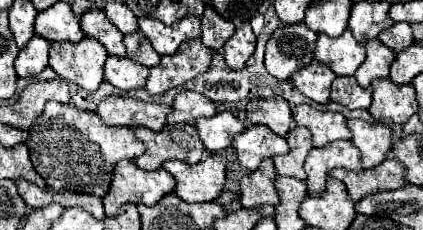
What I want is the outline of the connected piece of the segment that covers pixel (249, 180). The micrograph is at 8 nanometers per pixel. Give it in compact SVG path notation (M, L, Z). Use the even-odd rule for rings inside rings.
M264 159L264 163L250 175L246 175L240 181L240 203L246 209L254 209L254 207L264 207L264 205L278 205L280 197L278 191L274 187L276 181L276 169L272 159Z

